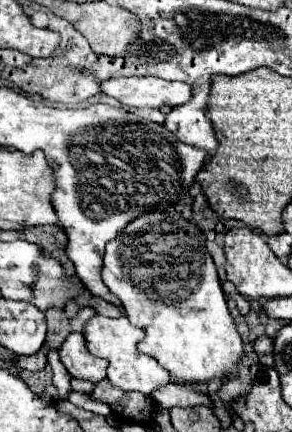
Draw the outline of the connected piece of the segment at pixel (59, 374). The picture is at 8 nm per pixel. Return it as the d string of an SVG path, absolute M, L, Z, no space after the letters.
M50 349L48 351L48 363L54 371L54 387L60 395L60 399L68 399L68 395L72 393L72 387L70 387L70 375L68 371L64 369L64 365L58 361L58 351L56 349Z

